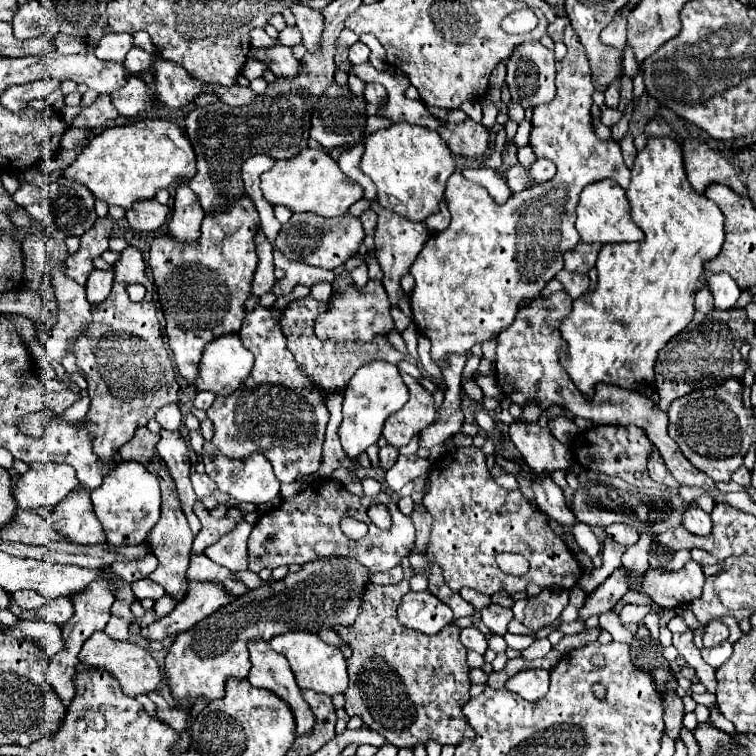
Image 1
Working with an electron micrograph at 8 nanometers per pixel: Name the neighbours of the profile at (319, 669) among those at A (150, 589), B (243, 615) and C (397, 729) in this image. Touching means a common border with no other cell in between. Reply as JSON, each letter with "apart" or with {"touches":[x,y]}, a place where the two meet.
{"A":"apart","B":{"touches":[293,631]},"C":{"touches":[347,676]}}

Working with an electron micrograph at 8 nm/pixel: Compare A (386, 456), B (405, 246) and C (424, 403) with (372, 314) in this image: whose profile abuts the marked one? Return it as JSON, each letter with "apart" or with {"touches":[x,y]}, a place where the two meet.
{"A":"apart","B":{"touches":[385,292]},"C":"apart"}

